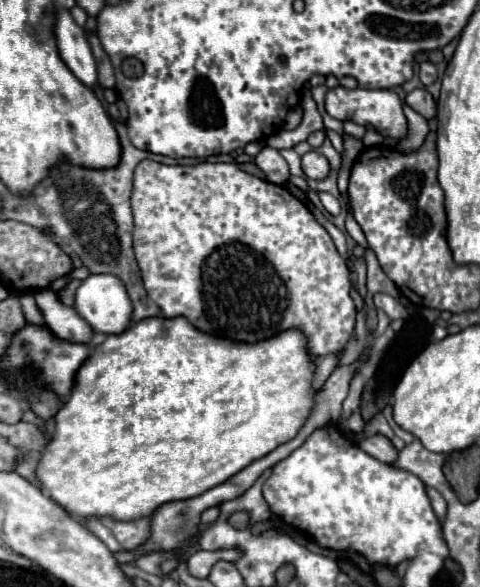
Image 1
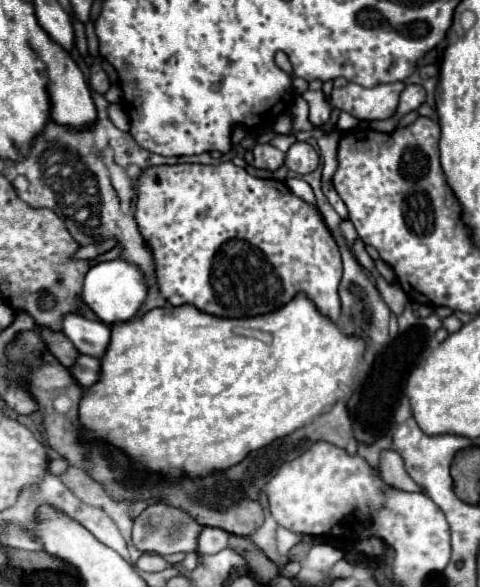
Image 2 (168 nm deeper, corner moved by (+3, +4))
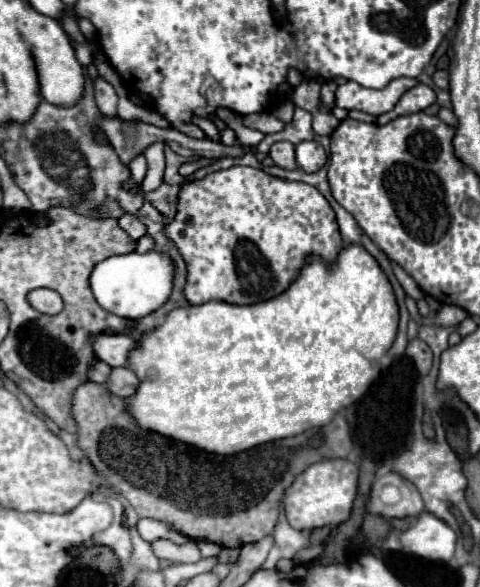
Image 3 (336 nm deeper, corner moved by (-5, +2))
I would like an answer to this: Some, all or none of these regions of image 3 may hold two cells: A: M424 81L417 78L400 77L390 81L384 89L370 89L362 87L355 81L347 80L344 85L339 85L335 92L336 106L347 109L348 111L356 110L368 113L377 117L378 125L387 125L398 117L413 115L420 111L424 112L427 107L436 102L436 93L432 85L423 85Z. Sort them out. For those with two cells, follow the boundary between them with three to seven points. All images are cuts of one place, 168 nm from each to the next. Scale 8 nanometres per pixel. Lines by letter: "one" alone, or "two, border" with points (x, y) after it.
A: two, border (420, 81), (412, 86), (390, 110), (383, 112), (377, 118)

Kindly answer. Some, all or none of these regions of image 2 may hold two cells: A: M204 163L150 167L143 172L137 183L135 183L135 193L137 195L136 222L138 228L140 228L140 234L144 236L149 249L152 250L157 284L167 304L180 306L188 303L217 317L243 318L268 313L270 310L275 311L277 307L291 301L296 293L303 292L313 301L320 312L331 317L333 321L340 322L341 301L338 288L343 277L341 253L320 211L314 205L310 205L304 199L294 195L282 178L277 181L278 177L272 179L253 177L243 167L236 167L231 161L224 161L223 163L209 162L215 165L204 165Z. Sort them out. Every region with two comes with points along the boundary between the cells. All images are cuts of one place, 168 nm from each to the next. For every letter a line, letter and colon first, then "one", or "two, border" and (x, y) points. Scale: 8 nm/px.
A: one

